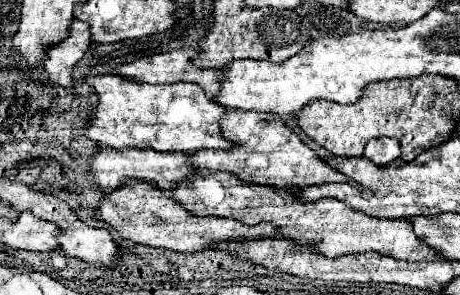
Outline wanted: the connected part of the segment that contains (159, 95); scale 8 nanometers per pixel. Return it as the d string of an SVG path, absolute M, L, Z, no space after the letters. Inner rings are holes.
M84 75L86 83L98 95L98 103L88 115L84 135L100 147L112 149L154 149L154 151L182 151L194 153L198 149L228 149L232 147L220 135L220 117L228 111L214 103L194 83L148 85L124 79L120 75Z

